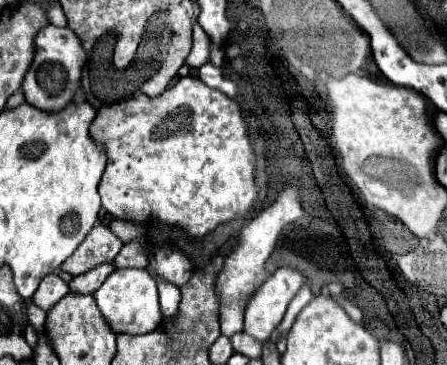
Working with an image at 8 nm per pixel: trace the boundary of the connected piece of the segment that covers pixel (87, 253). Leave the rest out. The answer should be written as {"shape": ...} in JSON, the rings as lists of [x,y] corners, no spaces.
{"shape":[[[96,224],[88,232],[86,240],[74,250],[74,256],[70,256],[66,264],[62,264],[62,270],[72,276],[84,274],[104,262],[112,262],[120,248],[122,240],[118,240],[118,236],[108,226]]]}

